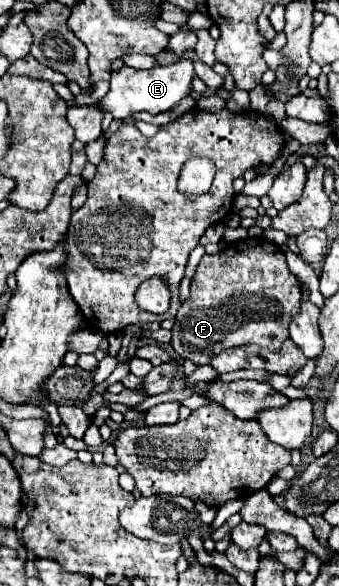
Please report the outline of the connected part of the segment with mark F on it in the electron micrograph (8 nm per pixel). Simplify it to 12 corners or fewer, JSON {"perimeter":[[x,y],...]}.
{"perimeter":[[263,237],[203,257],[171,345],[207,365],[237,345],[277,353],[301,309]]}

